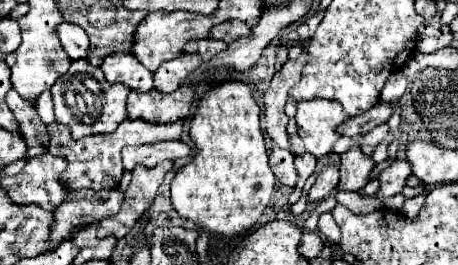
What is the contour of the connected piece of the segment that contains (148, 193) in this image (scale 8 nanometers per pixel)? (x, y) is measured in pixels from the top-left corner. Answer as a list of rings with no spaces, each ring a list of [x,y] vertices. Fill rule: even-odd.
[[[165,161],[159,163],[157,167],[145,167],[137,165],[133,169],[133,179],[125,191],[125,203],[121,211],[109,219],[101,219],[99,223],[99,235],[115,235],[115,237],[125,237],[131,227],[141,219],[141,215],[151,207],[159,185],[163,183],[165,175],[171,171],[173,163]]]

